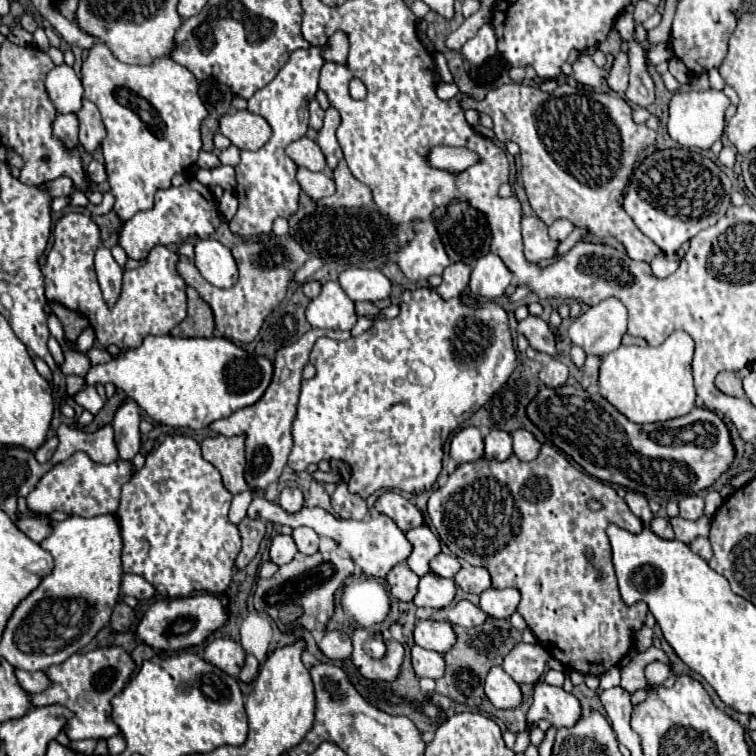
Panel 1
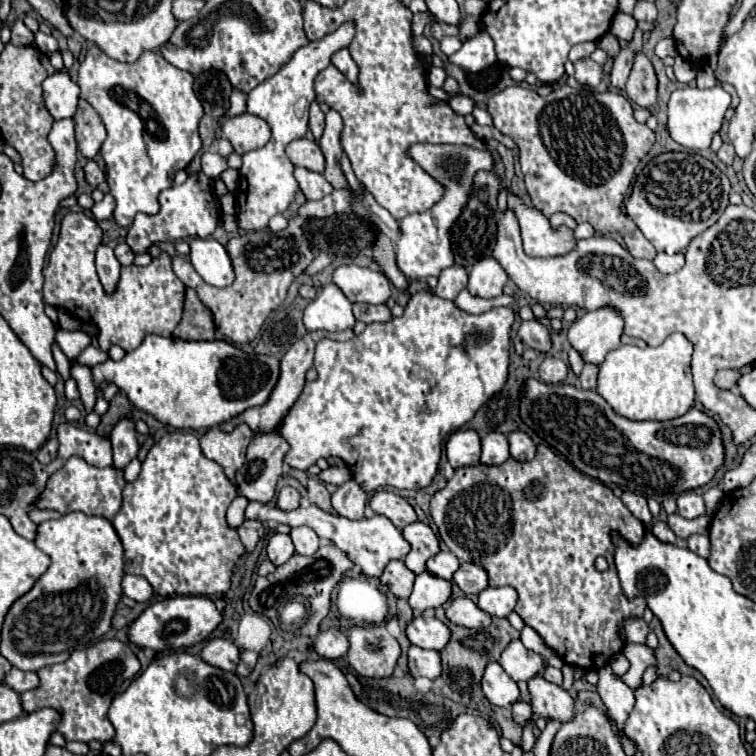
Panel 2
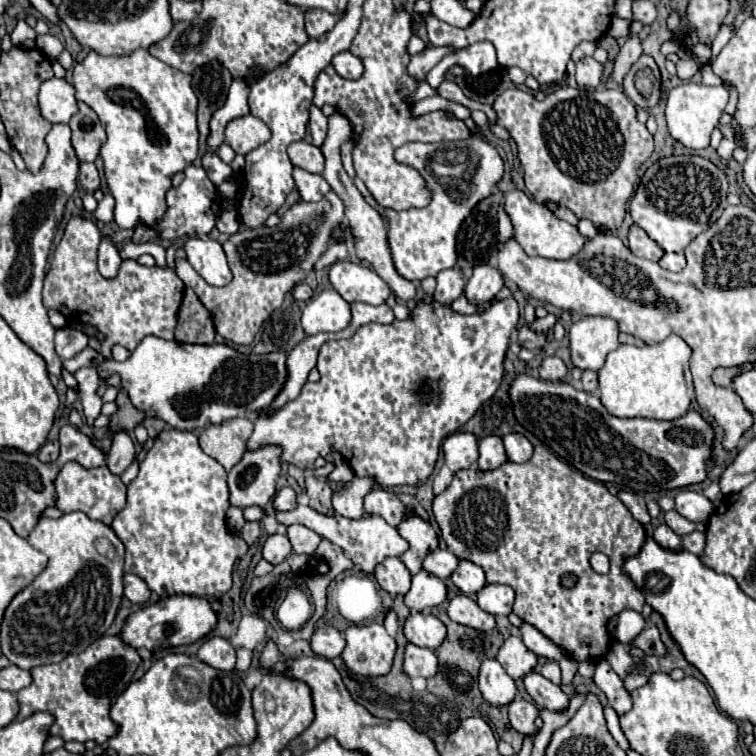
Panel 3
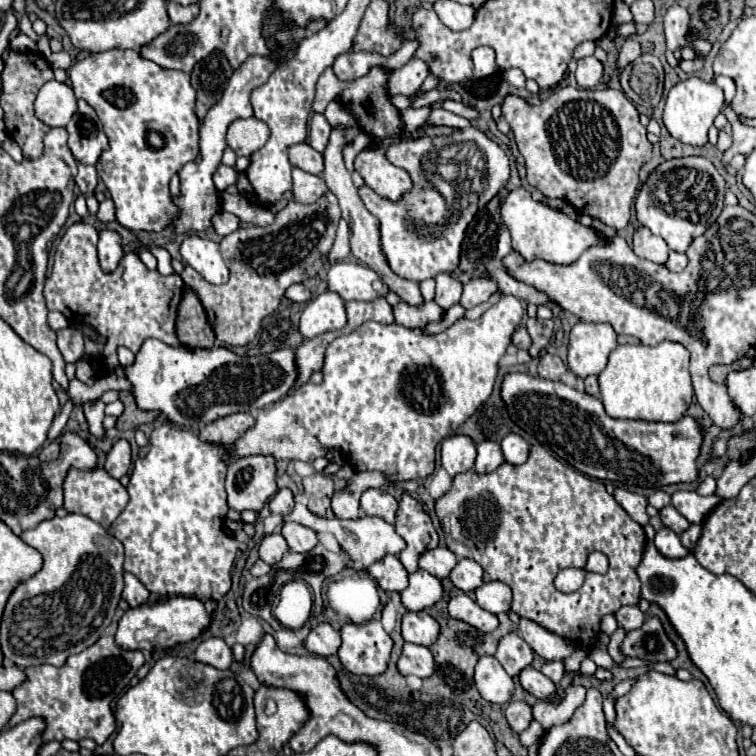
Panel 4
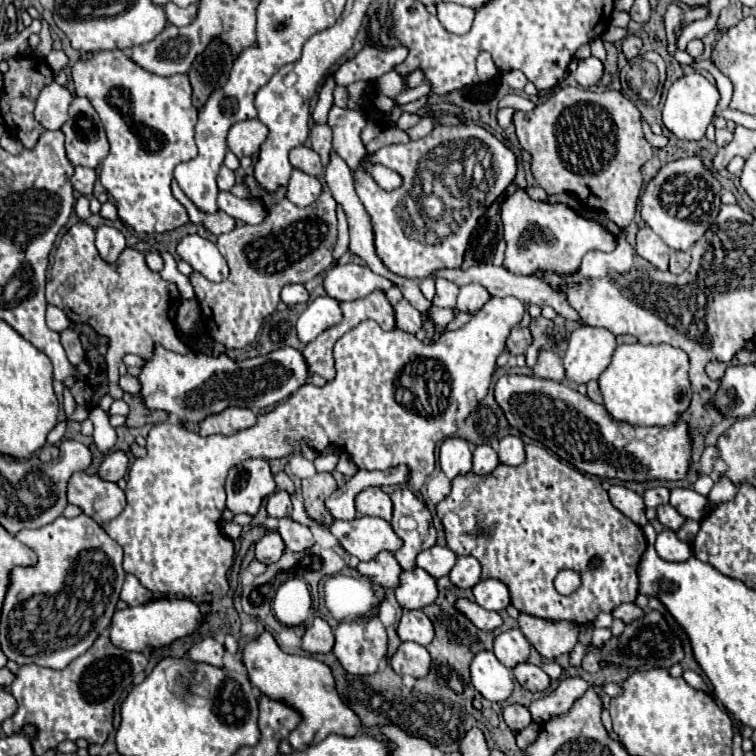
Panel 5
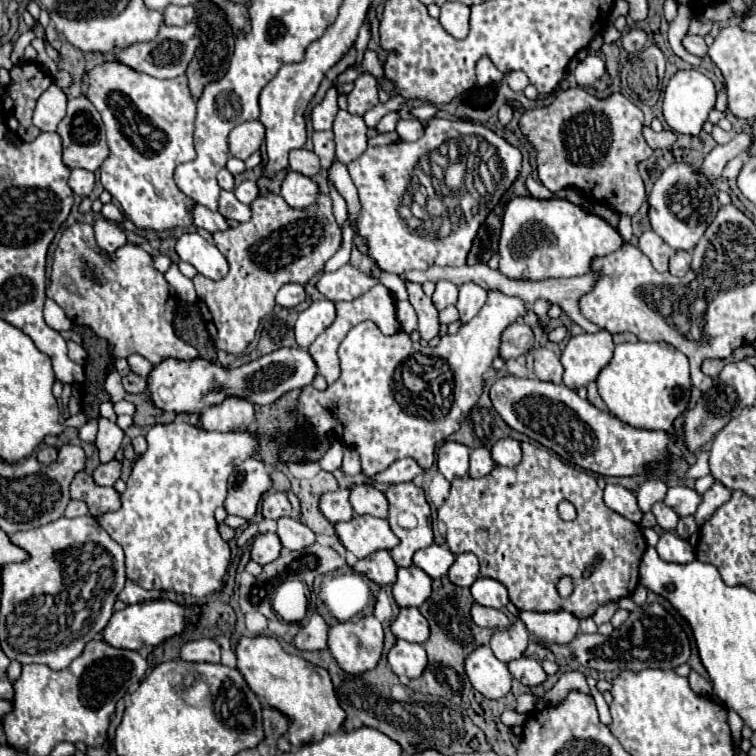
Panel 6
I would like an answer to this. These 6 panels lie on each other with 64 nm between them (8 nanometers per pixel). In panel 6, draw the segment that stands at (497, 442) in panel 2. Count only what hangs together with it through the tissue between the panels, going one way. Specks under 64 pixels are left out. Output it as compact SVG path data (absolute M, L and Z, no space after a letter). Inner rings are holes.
M476 448L470 452L470 476L482 478L492 472L496 464L492 462L492 454L488 448Z

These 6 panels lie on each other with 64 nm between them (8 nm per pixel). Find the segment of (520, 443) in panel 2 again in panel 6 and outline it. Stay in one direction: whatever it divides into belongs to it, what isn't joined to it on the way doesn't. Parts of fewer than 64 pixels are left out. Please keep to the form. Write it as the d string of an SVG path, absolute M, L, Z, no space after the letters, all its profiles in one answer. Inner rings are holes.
M504 438L494 444L492 448L492 458L498 466L516 466L522 460L522 450L520 442L514 438Z

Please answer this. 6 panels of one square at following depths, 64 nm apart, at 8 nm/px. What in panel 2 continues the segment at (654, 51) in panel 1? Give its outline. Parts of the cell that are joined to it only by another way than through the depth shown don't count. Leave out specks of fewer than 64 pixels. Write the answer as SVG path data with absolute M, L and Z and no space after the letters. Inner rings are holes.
M665 38L660 40L655 47L655 54L660 58L664 59L668 56L675 58L678 56L676 45L673 38Z

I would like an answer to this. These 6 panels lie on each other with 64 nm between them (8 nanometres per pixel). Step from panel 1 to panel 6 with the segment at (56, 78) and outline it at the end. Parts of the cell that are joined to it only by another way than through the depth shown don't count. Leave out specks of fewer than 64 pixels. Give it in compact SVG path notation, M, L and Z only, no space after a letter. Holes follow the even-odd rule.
M50 84L48 90L36 102L34 124L42 132L54 132L64 114L66 114L66 94L64 90L60 90L60 86Z

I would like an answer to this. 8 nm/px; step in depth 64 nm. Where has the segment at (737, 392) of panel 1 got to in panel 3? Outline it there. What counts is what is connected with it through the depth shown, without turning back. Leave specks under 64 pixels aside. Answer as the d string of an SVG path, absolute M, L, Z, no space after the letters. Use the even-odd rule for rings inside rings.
M716 368L712 374L714 384L730 388L732 386L732 378L736 378L736 374L740 374L740 368Z

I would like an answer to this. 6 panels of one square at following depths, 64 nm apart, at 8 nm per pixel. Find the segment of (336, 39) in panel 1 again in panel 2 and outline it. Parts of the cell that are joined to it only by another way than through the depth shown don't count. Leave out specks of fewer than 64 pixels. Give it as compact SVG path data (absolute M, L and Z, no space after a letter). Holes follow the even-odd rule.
M342 48L342 50L338 50L336 54L332 54L332 64L334 64L342 74L346 74L346 78L348 78L351 83L357 83L358 68L356 68L354 60L350 58L348 48Z

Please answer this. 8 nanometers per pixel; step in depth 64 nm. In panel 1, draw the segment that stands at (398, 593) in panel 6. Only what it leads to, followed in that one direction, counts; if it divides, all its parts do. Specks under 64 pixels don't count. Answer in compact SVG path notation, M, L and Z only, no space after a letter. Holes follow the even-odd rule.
M430 572L420 578L414 604L418 608L446 608L454 600L454 594L456 594L454 580L440 578Z

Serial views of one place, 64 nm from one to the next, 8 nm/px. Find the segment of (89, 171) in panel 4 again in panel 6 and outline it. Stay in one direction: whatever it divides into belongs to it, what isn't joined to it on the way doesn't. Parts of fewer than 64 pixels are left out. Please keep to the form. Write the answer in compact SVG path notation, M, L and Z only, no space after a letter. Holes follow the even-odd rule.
M72 170L70 174L70 180L68 180L70 188L74 194L78 196L90 196L92 188L94 188L94 174L88 172L88 170Z

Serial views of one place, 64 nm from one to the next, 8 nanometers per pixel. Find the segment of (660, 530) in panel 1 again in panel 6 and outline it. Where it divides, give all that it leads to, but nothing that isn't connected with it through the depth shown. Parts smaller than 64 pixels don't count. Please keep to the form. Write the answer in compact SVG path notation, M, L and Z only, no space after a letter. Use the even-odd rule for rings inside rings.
M664 532L660 536L660 542L656 546L660 558L664 562L678 562L678 564L686 564L692 562L696 558L694 548L690 546L688 540L682 540L678 534L674 532Z

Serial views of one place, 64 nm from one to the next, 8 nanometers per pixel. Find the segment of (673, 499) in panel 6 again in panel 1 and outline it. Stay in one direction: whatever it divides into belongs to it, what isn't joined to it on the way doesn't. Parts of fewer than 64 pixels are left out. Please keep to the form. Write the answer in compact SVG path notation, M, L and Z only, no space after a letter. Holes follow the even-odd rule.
M686 496L680 500L680 516L686 520L698 520L704 516L704 498L702 496Z

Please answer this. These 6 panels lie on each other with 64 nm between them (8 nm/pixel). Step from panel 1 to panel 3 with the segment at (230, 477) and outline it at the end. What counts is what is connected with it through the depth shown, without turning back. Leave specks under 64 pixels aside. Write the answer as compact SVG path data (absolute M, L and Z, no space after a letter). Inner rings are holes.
M234 418L216 426L208 426L200 434L200 446L226 470L232 470L232 466L236 466L246 452L246 442L252 434L252 428L254 424L248 418Z

